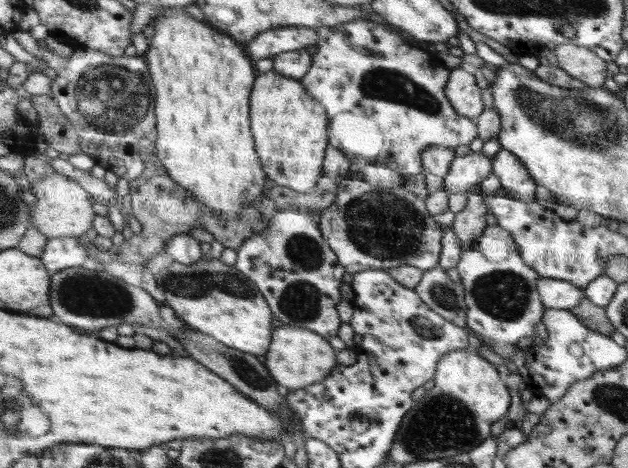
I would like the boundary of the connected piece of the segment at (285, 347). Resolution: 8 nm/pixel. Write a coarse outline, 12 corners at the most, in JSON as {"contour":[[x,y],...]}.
{"contour":[[278,324],[262,358],[275,382],[331,376],[336,350],[320,333]]}

